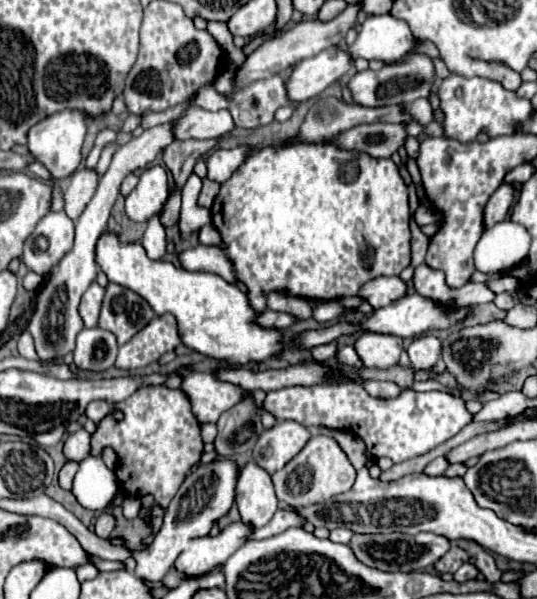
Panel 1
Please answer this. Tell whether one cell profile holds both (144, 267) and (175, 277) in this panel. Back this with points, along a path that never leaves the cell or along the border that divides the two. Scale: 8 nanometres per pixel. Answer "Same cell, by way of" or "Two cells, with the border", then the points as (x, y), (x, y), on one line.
Same cell, by way of (159, 271)

